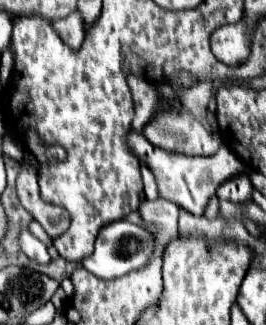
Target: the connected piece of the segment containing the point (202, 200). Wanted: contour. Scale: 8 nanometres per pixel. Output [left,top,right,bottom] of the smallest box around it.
[130,130,250,216]

